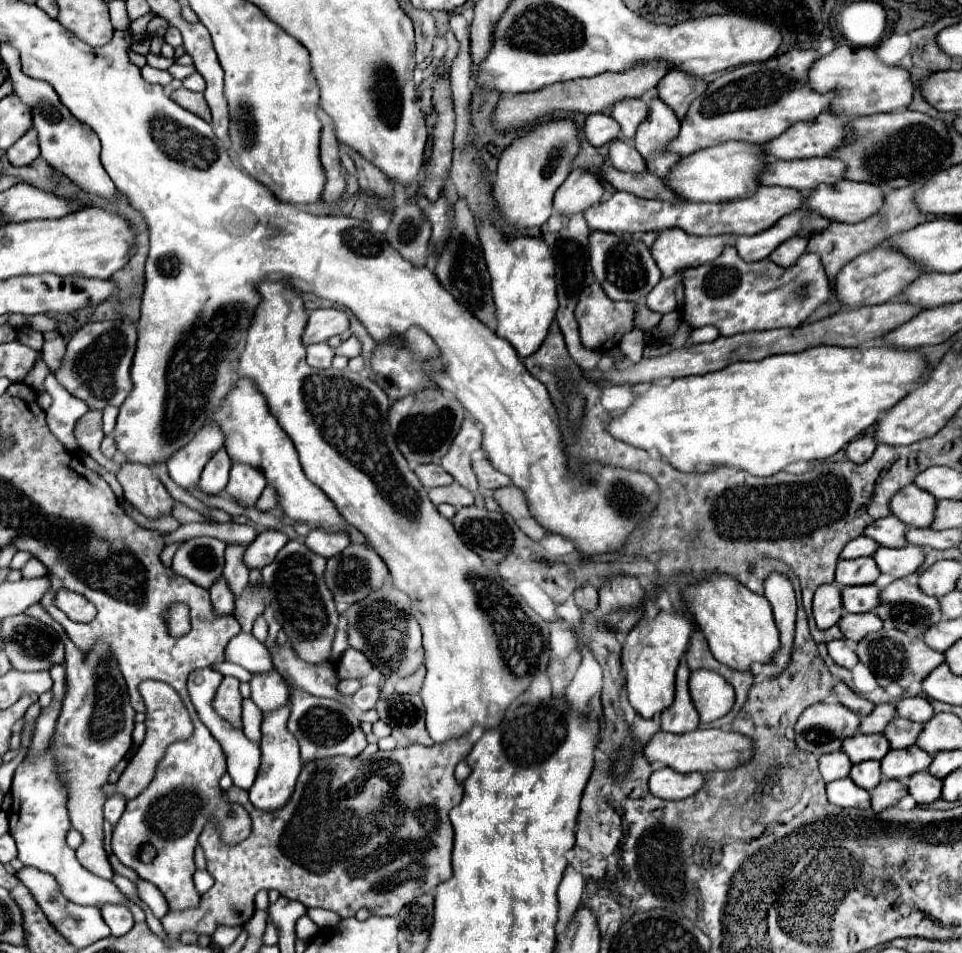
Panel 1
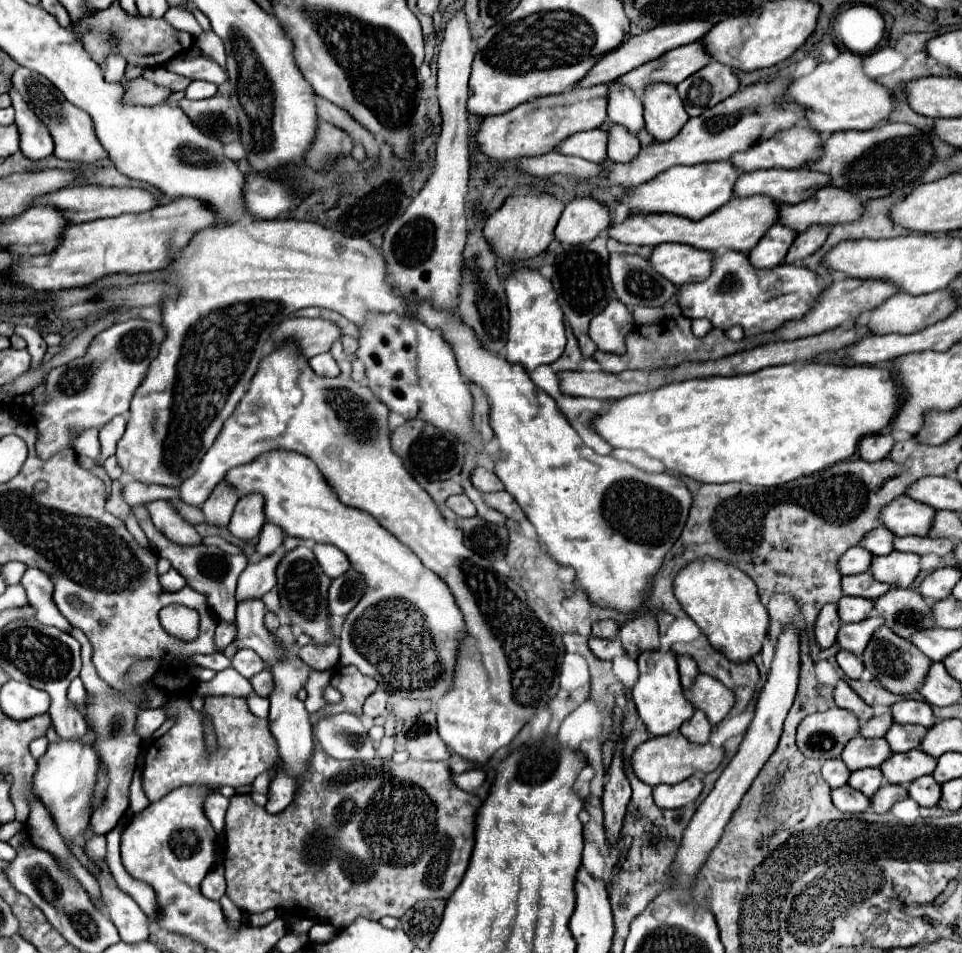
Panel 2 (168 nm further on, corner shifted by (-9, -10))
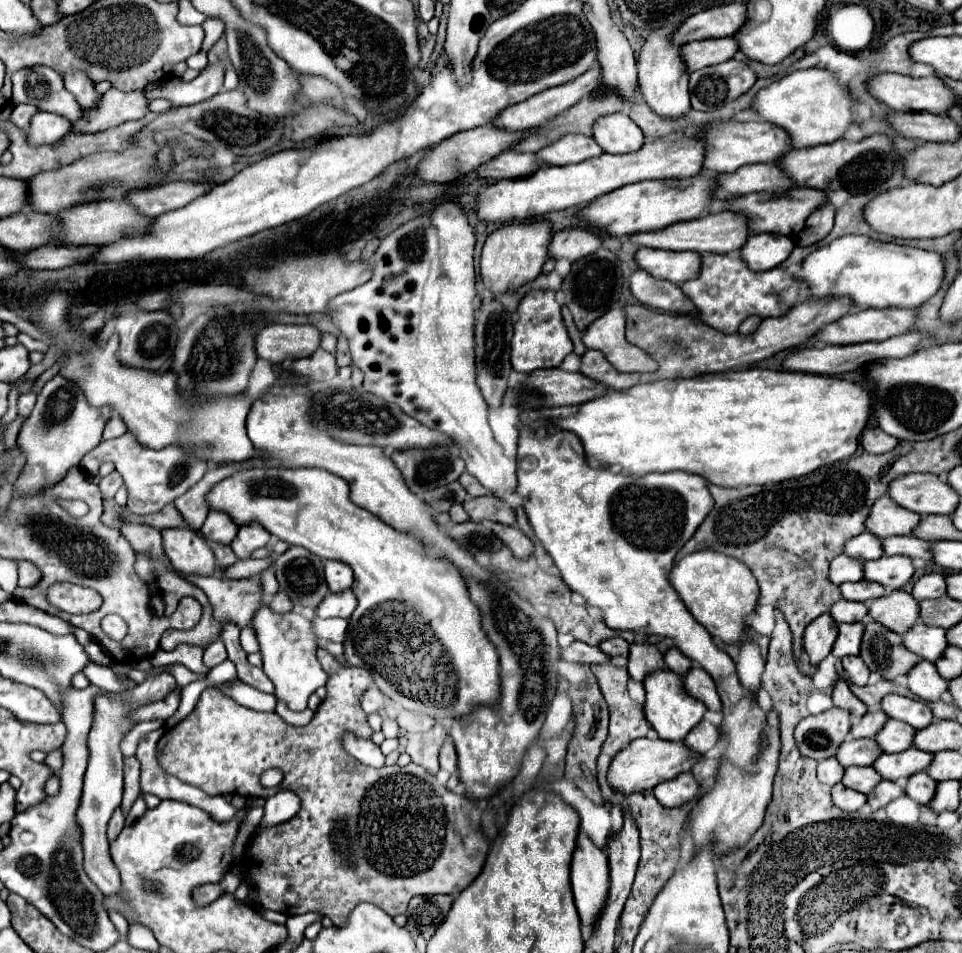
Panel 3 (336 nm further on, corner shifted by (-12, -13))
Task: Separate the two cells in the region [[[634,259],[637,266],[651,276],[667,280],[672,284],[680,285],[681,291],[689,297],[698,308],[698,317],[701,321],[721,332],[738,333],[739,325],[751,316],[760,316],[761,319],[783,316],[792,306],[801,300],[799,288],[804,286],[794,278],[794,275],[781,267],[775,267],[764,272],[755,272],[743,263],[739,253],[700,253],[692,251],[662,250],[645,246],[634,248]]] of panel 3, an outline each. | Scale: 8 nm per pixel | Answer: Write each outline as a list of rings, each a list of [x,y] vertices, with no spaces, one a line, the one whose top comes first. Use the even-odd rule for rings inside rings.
[[[645,246],[634,248],[637,266],[651,276],[680,285],[700,272],[702,255],[692,251],[662,250]]]
[[[704,253],[699,275],[680,284],[680,288],[697,306],[698,317],[704,324],[733,334],[738,333],[739,325],[751,316],[760,316],[761,319],[783,316],[801,300],[799,288],[803,290],[804,286],[781,267],[764,272],[751,270],[739,253]]]

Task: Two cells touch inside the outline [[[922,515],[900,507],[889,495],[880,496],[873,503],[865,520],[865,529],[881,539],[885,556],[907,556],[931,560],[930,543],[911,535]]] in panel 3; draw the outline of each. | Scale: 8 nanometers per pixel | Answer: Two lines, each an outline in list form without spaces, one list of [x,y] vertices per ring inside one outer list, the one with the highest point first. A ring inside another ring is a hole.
[[[889,495],[880,496],[873,503],[865,520],[865,529],[879,539],[911,534],[922,515],[900,507]]]
[[[911,534],[890,536],[881,540],[885,556],[907,556],[908,559],[919,558],[929,562],[931,560],[930,543]]]

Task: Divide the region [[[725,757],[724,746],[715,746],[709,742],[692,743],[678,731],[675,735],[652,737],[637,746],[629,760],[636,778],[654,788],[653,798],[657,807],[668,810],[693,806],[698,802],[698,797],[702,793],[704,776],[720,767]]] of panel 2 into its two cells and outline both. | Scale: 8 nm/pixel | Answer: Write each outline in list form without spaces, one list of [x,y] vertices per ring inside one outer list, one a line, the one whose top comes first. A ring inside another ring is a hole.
[[[678,731],[675,735],[652,737],[642,745],[637,746],[629,760],[636,778],[654,788],[654,786],[661,784],[680,783],[680,781],[692,776],[704,778],[705,775],[720,767],[725,757],[724,746],[715,746],[709,742],[704,744],[692,743]]]
[[[698,776],[687,777],[676,784],[661,784],[654,786],[653,798],[657,807],[662,810],[693,806],[698,802],[702,793],[703,778]]]

